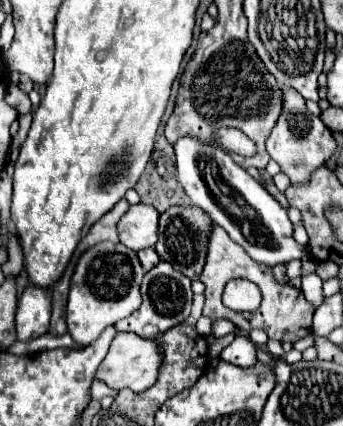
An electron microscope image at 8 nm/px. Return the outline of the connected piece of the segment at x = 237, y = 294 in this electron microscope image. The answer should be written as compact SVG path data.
M232 279L222 295L223 304L236 312L253 312L261 304L261 292L253 282L247 279Z

